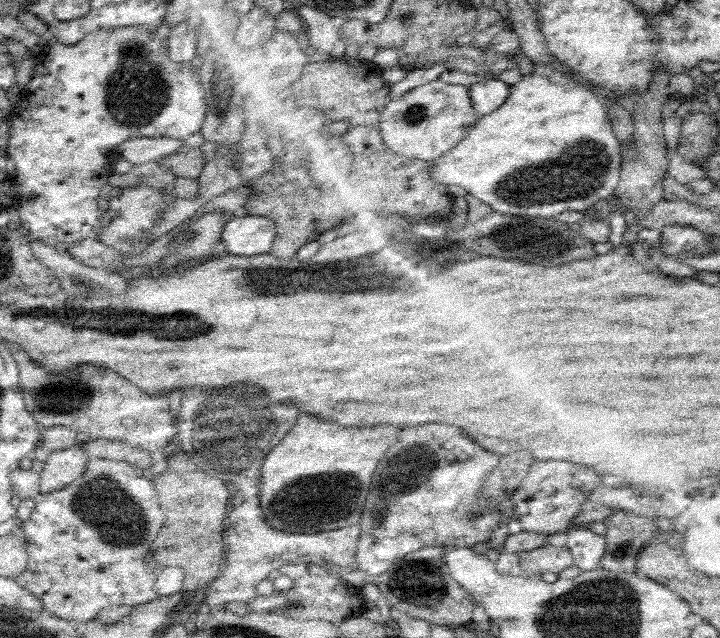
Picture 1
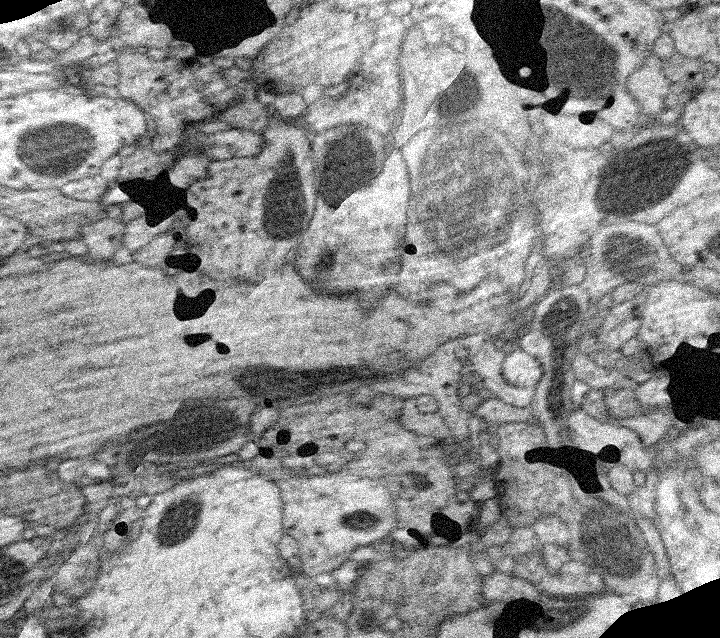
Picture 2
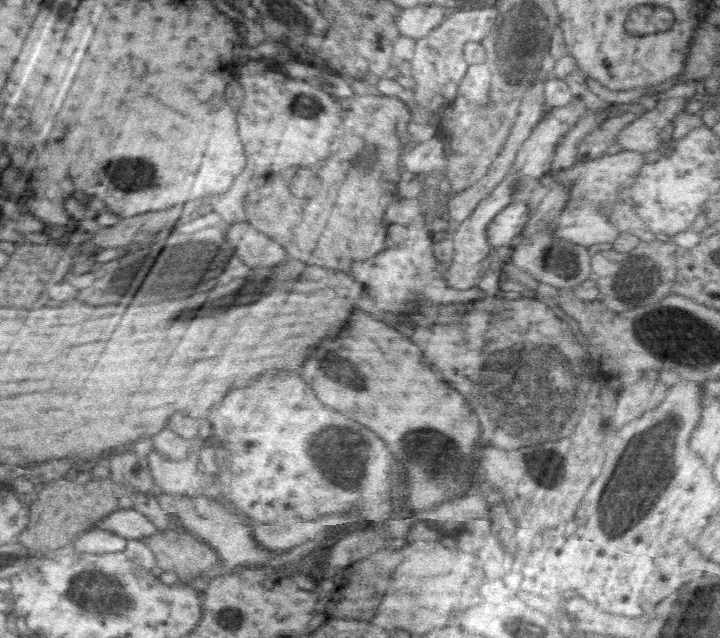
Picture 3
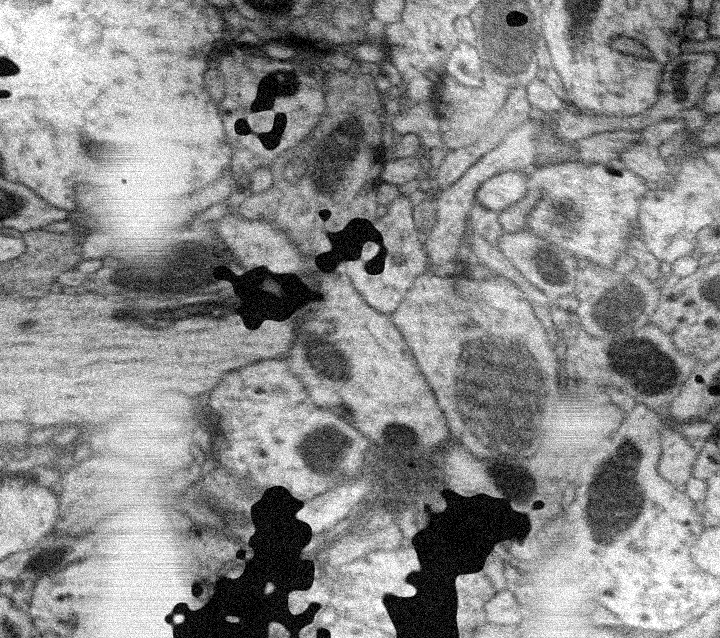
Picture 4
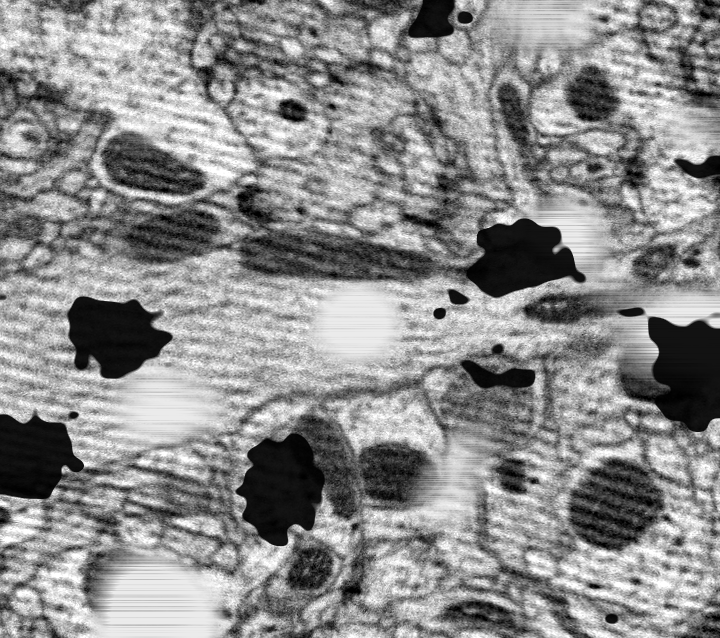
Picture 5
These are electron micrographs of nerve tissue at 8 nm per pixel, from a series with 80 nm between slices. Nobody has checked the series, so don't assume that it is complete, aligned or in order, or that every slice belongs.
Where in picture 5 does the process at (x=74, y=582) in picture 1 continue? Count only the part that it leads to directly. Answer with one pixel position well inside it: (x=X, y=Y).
(x=644, y=540)

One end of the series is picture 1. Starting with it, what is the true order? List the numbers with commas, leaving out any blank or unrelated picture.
1, 5, 2, 3, 4

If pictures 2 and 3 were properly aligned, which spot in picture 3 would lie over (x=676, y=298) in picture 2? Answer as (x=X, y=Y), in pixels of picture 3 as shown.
(x=670, y=214)

